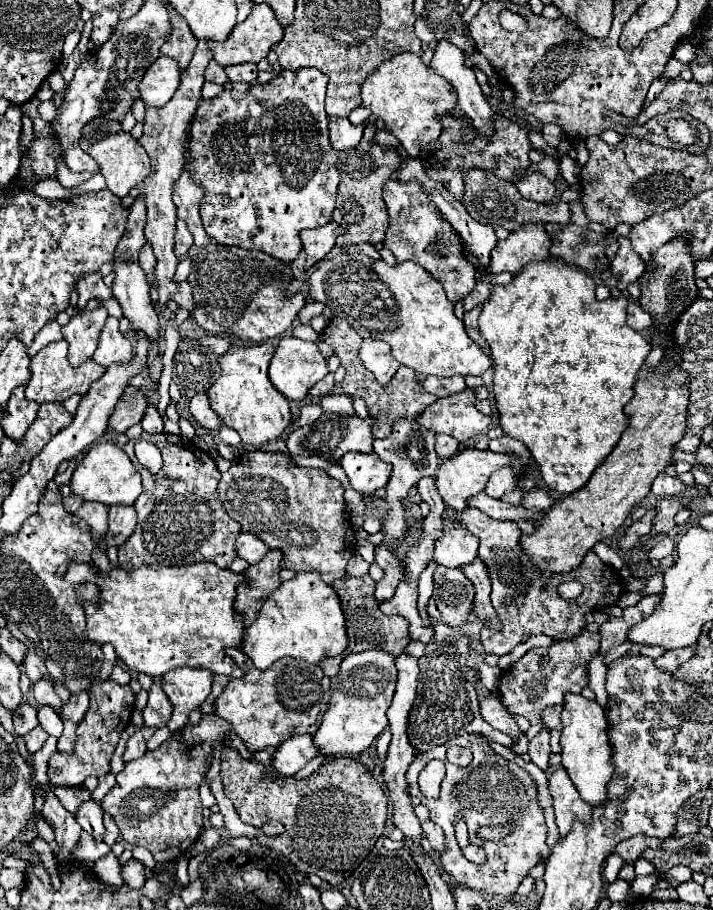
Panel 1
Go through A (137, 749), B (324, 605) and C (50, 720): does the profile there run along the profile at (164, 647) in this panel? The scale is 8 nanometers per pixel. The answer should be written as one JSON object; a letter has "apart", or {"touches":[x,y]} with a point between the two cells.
{"A":"apart","B":{"touches":[243,637]},"C":"apart"}

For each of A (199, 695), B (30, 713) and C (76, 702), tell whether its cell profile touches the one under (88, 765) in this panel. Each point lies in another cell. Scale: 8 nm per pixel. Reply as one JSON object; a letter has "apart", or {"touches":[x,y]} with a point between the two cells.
{"A":"apart","B":"apart","C":{"touches":[88,707]}}

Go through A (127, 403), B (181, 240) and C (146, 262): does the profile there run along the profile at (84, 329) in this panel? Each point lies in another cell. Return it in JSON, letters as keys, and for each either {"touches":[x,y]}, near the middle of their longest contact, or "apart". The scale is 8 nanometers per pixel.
{"A":"apart","B":"apart","C":"apart"}

